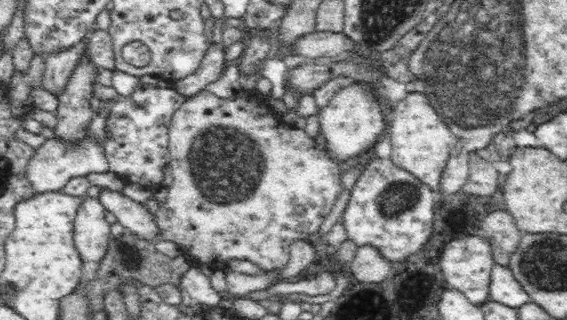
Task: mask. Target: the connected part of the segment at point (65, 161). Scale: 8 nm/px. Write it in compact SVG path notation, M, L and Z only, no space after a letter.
M88 128L85 138L76 140L69 144L63 138L47 140L47 142L35 150L35 155L31 157L27 165L27 180L31 182L32 188L37 194L45 191L61 191L67 183L78 176L87 176L91 173L105 173L110 171L108 160L104 152L105 146L102 146L94 134Z

